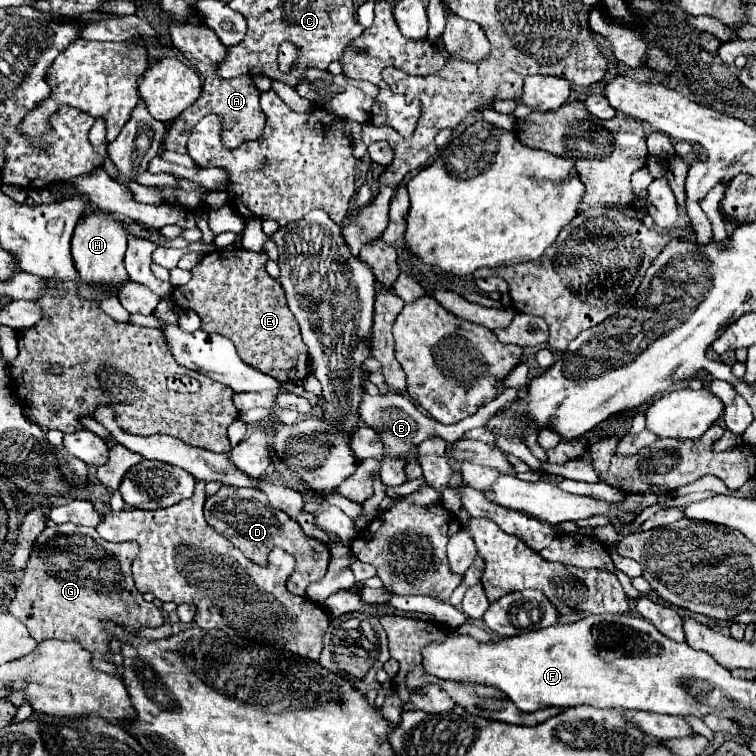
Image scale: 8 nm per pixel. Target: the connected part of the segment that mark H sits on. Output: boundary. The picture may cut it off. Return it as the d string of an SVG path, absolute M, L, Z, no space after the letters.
M90 210L86 212L74 230L72 236L72 258L80 272L82 282L94 284L94 286L120 286L128 280L128 274L124 270L124 252L128 242L128 230L118 222L112 214L102 210Z

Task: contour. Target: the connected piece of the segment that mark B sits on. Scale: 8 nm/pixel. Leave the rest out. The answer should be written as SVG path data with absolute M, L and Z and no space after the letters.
M508 388L494 400L486 402L476 414L472 414L470 418L464 418L456 424L440 424L438 420L430 418L428 414L424 414L412 400L408 400L406 396L402 398L402 394L396 394L396 392L390 392L390 394L378 394L378 396L372 396L372 394L362 394L362 400L360 400L360 406L358 406L358 414L362 418L362 422L370 428L374 428L378 432L378 438L380 442L384 444L384 458L382 458L380 468L380 478L384 488L390 488L391 486L398 486L404 484L408 478L406 478L406 472L404 472L404 464L406 464L406 456L418 448L426 438L442 438L446 442L456 442L464 432L472 430L472 428L480 428L480 426L486 426L486 422L500 410L500 406L504 406L506 402L517 398L518 390L514 388Z

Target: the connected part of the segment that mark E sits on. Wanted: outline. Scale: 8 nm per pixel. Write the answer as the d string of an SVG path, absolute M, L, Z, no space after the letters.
M214 250L204 254L204 258L192 268L192 280L184 286L174 288L174 302L180 310L194 310L198 312L202 320L202 330L206 332L216 332L222 336L228 336L240 354L244 362L254 366L256 370L276 378L278 382L286 380L304 380L310 370L308 370L308 354L306 354L306 344L302 342L298 322L294 314L288 308L286 294L282 286L266 272L266 262L268 254L266 252L250 252L250 250Z

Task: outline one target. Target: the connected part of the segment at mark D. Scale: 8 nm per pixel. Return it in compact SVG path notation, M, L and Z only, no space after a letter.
M222 486L216 494L206 498L204 504L204 516L206 522L220 532L224 538L228 538L236 548L244 552L246 558L250 558L256 564L264 564L270 550L274 546L282 546L296 558L294 574L288 580L288 590L298 596L306 596L306 588L320 580L326 574L328 562L330 562L330 550L320 540L314 540L306 536L298 522L294 522L286 512L274 510L266 498L264 492L256 488L236 488L236 486Z

